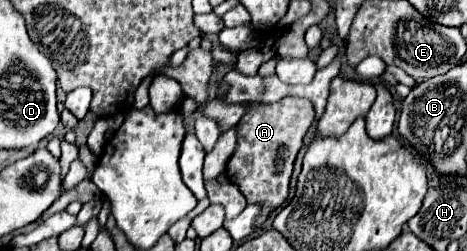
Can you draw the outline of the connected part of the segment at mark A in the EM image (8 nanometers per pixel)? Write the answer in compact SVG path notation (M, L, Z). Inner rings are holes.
M284 97L276 103L270 105L250 105L246 109L246 113L242 115L242 119L236 125L236 151L232 153L232 157L226 163L226 177L240 189L240 193L246 197L248 205L258 203L262 207L258 221L254 223L254 229L260 229L264 225L264 221L268 219L268 215L276 209L282 207L282 203L288 197L288 189L290 189L290 175L292 175L292 167L294 167L294 159L298 149L302 147L302 139L308 131L308 127L314 121L314 107L310 105L310 101L300 99L300 97Z

